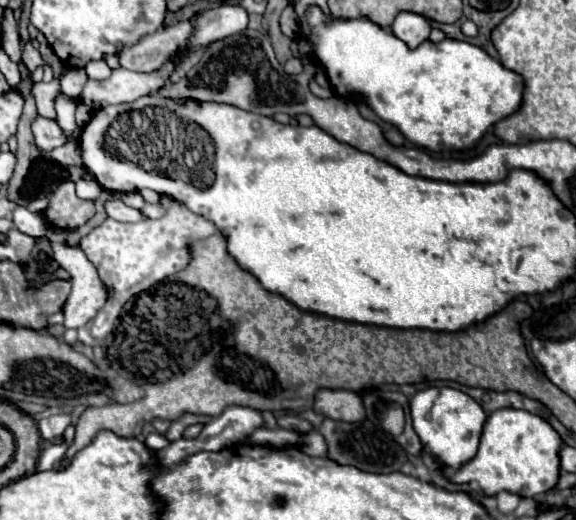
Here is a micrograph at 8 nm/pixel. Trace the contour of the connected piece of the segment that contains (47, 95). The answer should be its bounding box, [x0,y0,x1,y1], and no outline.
[32,78,60,120]

